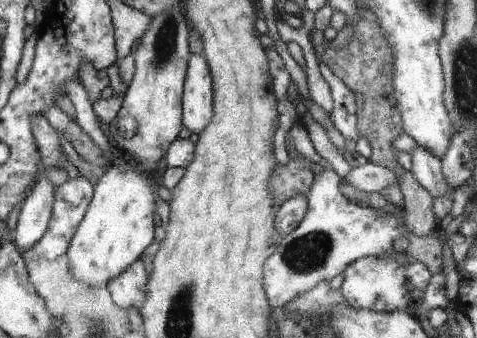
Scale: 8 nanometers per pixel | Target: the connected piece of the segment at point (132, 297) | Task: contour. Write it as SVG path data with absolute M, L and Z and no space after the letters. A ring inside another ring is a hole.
M137 261L106 285L113 302L123 310L128 310L131 306L140 310L149 296L147 272L143 270L141 261Z

